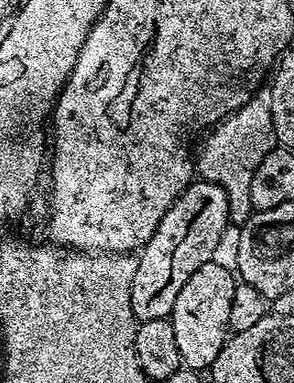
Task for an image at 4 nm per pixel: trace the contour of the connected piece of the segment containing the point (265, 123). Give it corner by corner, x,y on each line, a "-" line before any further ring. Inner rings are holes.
261,89
233,114
222,119
204,136
205,144
195,155
195,171
206,183
219,185
229,198
229,222
233,225
246,223
253,214
251,205
251,177
259,169
259,161
275,149
273,122
271,121
271,93

